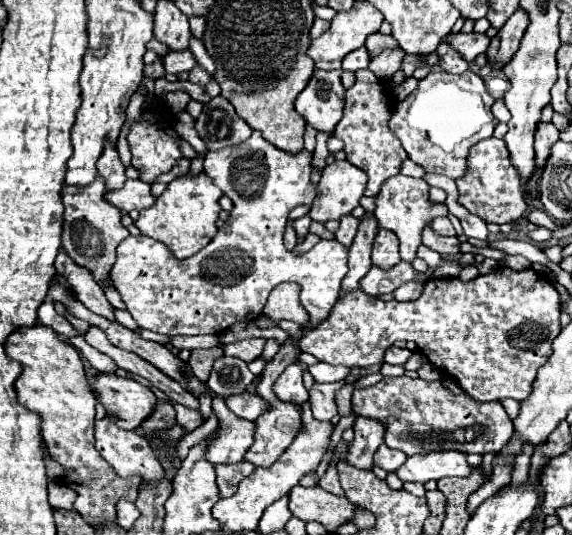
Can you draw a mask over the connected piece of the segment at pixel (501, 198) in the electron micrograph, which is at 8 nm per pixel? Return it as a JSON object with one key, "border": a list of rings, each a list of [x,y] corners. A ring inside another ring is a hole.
{"border":[[[490,137],[478,143],[478,147],[472,147],[470,157],[468,157],[468,173],[464,179],[458,179],[458,193],[460,193],[460,203],[474,215],[482,217],[488,223],[510,223],[518,217],[524,215],[526,211],[526,201],[522,199],[522,189],[520,189],[520,177],[516,169],[510,165],[510,157],[506,151],[506,145],[502,139]]]}

